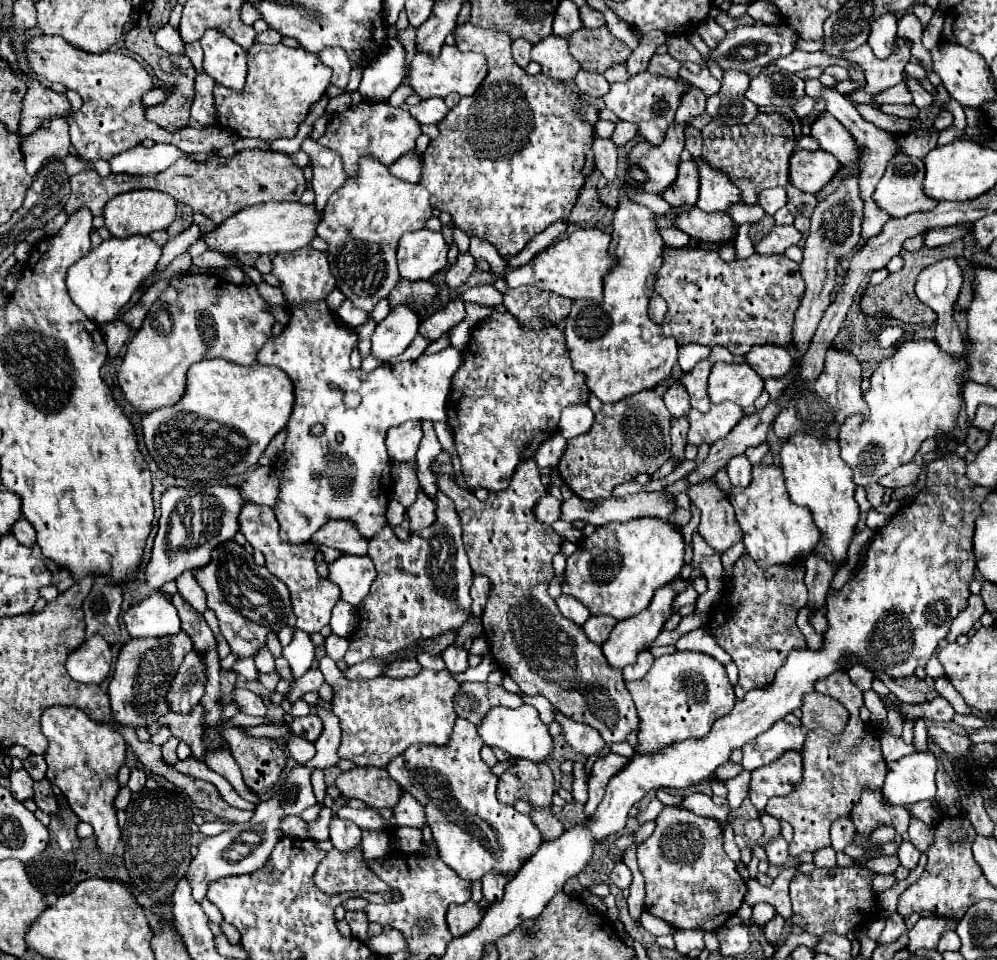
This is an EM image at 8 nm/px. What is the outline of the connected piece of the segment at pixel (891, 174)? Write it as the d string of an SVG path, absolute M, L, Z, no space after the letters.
M895 155L881 181L877 183L873 199L891 217L907 217L915 211L929 211L937 205L923 191L925 165L917 157Z

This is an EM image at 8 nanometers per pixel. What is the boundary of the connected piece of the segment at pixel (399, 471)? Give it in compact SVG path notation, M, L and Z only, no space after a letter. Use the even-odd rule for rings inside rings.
M393 463L391 481L393 481L393 499L397 499L403 507L409 507L419 493L415 467L409 463Z

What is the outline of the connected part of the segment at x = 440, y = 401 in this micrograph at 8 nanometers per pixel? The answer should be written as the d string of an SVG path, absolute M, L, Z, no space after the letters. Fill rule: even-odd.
M299 249L293 253L277 253L273 257L271 273L281 281L281 291L285 295L290 312L289 323L283 333L273 341L267 341L257 353L261 365L275 365L283 369L295 385L295 407L287 423L287 441L285 449L273 463L273 473L281 481L281 493L277 505L273 507L277 521L281 525L283 541L307 543L317 529L327 519L349 519L355 521L359 533L373 537L387 521L387 467L390 465L385 438L391 427L397 427L405 421L445 421L445 403L451 389L451 377L461 365L461 353L453 347L447 347L435 355L421 355L417 361L407 363L386 363L371 373L355 369L349 365L349 355L357 345L357 331L339 323L325 305L325 297L337 287L335 277L329 271L329 261L325 251L317 249ZM345 397L361 397L357 407L347 407ZM321 423L325 431L313 435L311 427ZM337 433L343 433L343 443L337 443ZM315 473L321 473L317 479Z

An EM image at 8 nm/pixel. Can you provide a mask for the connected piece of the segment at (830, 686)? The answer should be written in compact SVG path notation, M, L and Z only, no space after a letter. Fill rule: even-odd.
M835 671L815 683L815 691L829 695L843 703L849 711L849 723L841 737L827 735L825 731L807 733L803 757L803 783L789 797L771 797L767 803L767 815L775 819L785 819L793 827L793 841L789 845L789 855L799 857L803 851L819 851L829 847L829 827L837 817L849 815L865 789L879 791L885 781L887 765L881 757L881 731L867 727L859 717L859 707L863 705L861 691L849 681L847 671Z

